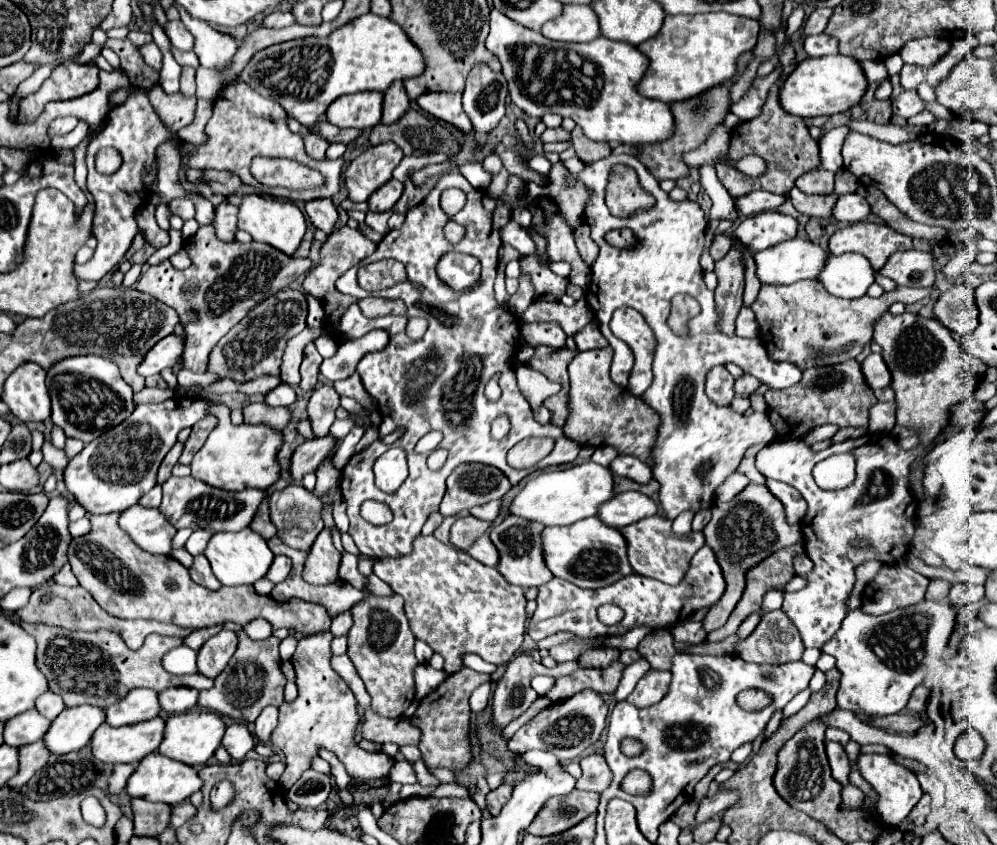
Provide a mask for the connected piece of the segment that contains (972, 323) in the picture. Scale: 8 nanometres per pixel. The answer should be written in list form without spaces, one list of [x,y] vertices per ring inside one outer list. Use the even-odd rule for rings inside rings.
[[[956,282],[952,288],[940,294],[934,304],[934,318],[958,336],[966,336],[978,324],[976,288],[970,282]]]

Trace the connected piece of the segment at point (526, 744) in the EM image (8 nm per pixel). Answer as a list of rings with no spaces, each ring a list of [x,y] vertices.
[[[580,692],[580,696],[572,696],[568,700],[560,700],[544,708],[538,716],[526,722],[512,736],[512,740],[508,742],[508,748],[518,754],[538,748],[538,750],[552,752],[560,762],[572,760],[600,738],[606,726],[606,716],[608,716],[608,706],[600,696],[596,696],[594,692]]]

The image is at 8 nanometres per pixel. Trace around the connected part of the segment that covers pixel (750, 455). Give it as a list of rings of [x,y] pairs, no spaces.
[[[756,444],[748,448],[741,464],[737,468],[737,472],[748,477],[751,482],[758,484],[764,484],[766,478],[757,470],[754,457],[763,447],[762,444]]]

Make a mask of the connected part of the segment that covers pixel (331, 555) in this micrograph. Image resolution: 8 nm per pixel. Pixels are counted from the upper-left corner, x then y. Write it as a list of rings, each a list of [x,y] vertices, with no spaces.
[[[324,528],[308,552],[302,576],[308,584],[332,584],[338,580],[338,566],[340,552],[332,544],[330,530]]]

